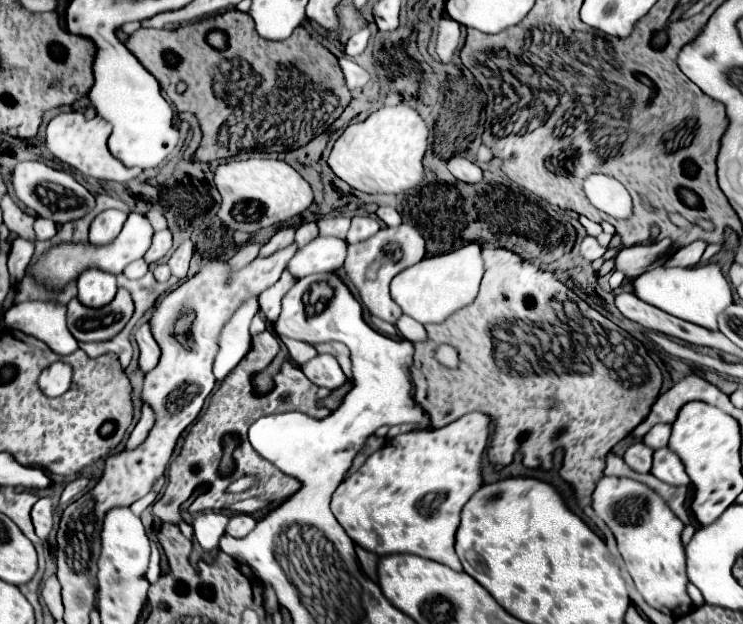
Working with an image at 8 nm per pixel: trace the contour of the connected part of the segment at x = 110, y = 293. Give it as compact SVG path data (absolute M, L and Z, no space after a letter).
M89 269L77 279L77 299L91 307L99 309L105 303L111 303L117 293L117 279L111 273Z

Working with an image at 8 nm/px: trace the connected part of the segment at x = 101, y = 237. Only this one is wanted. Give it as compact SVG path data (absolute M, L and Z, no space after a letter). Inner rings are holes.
M107 209L107 211L99 213L91 223L89 241L93 245L107 245L121 233L125 219L127 219L127 213L119 211L119 209Z

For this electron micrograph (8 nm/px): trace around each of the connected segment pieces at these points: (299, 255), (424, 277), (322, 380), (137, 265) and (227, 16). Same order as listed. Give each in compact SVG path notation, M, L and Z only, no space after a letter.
M317 237L291 257L291 261L287 263L287 271L295 279L303 279L313 273L341 269L345 253L347 241L337 237Z
M467 243L461 249L425 257L419 263L403 269L391 281L391 299L403 309L405 315L417 319L419 323L441 323L443 317L453 315L457 309L467 307L479 293L479 283L483 277L481 247L477 243Z
M317 355L311 361L307 361L305 365L301 365L301 369L315 385L325 387L329 391L341 387L347 379L333 355Z
M143 259L133 261L133 263L123 271L123 275L125 275L127 279L141 279L145 273L147 273L147 263L145 263Z
M237 9L207 17L207 25L209 31L223 31L227 35L229 47L217 51L209 45L203 51L195 51L195 55L183 55L181 63L177 63L177 69L181 73L181 81L187 83L187 91L177 93L171 99L179 111L193 113L201 123L203 139L193 153L195 161L205 163L231 155L235 157L247 151L281 153L289 149L299 149L323 131L327 131L327 127L349 105L351 95L345 87L345 79L335 55L331 55L323 45L315 43L315 39L303 27L297 27L293 35L285 41L267 41L257 35L253 19Z

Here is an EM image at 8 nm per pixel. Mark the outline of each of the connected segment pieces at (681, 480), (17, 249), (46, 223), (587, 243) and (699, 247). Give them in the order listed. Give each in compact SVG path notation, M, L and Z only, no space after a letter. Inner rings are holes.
M661 447L655 451L651 473L669 485L689 485L691 483L689 475L685 473L683 461L669 447Z
M15 237L11 241L11 251L9 251L9 273L11 273L11 283L17 283L23 275L25 269L33 257L35 243L27 241L23 237Z
M37 217L33 229L35 229L35 239L37 241L53 239L55 233L57 233L57 225L53 221L49 221L49 219L43 219L43 217Z
M585 237L585 241L581 243L581 255L587 261L595 261L597 257L601 257L605 253L605 249L597 243L595 237Z
M697 239L697 241L689 243L689 245L685 245L685 247L677 249L677 251L673 253L673 257L669 257L669 259L667 259L664 266L665 267L695 266L697 265L697 263L699 263L699 259L701 259L701 255L703 255L705 247L707 247L707 243L705 243L705 241L701 241L701 239Z

